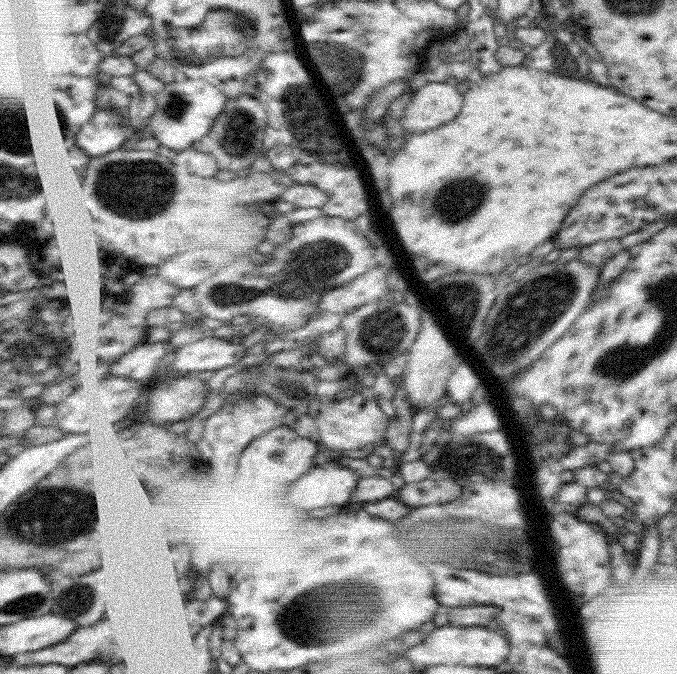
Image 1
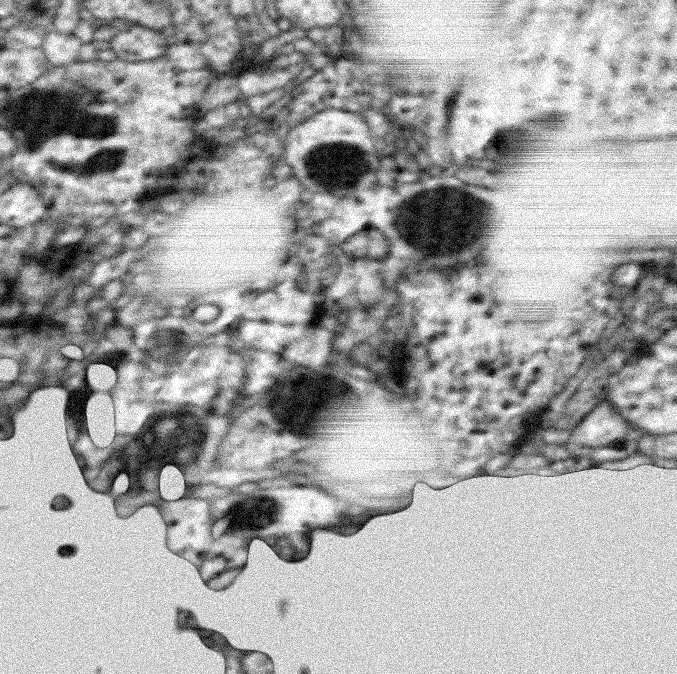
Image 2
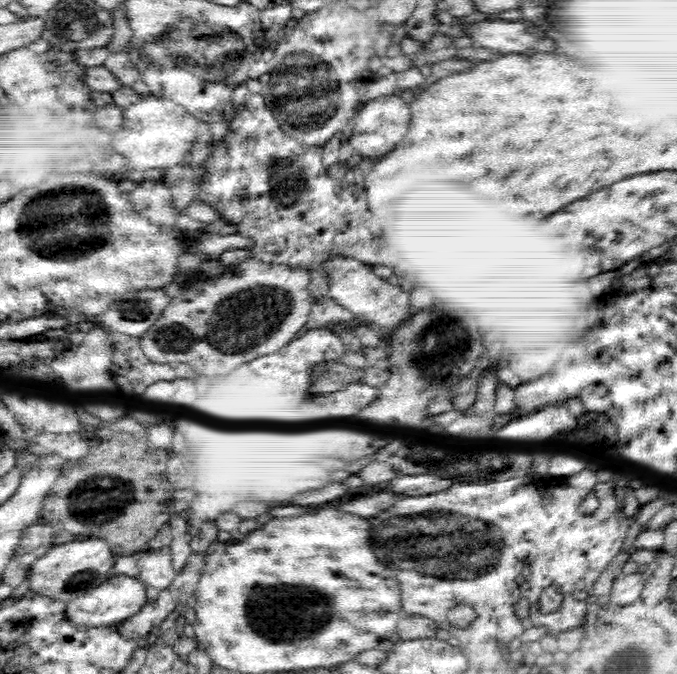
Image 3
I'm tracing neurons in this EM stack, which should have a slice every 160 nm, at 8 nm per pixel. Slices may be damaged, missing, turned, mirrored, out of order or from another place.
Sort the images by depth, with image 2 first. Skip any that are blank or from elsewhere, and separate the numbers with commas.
2, 3, 1

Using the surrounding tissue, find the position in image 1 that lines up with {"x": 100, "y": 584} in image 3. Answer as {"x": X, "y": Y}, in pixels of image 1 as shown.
{"x": 59, "y": 603}

